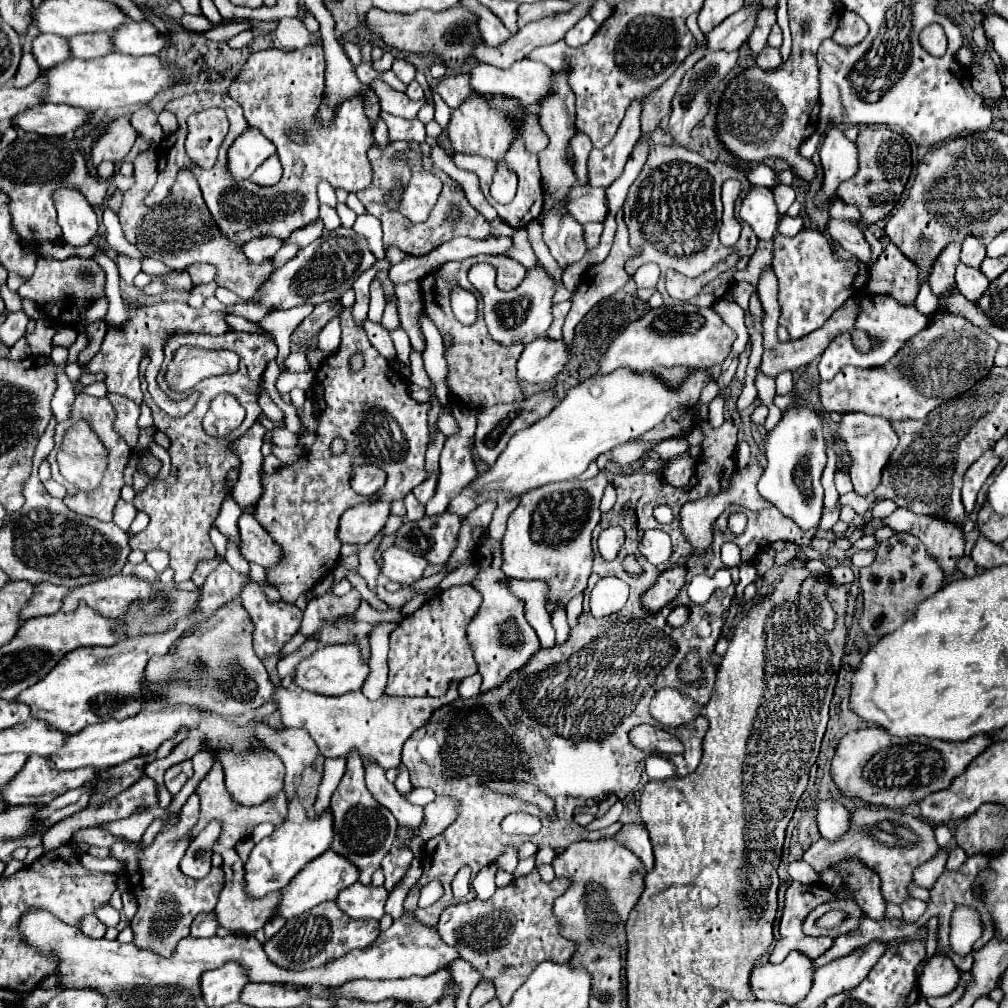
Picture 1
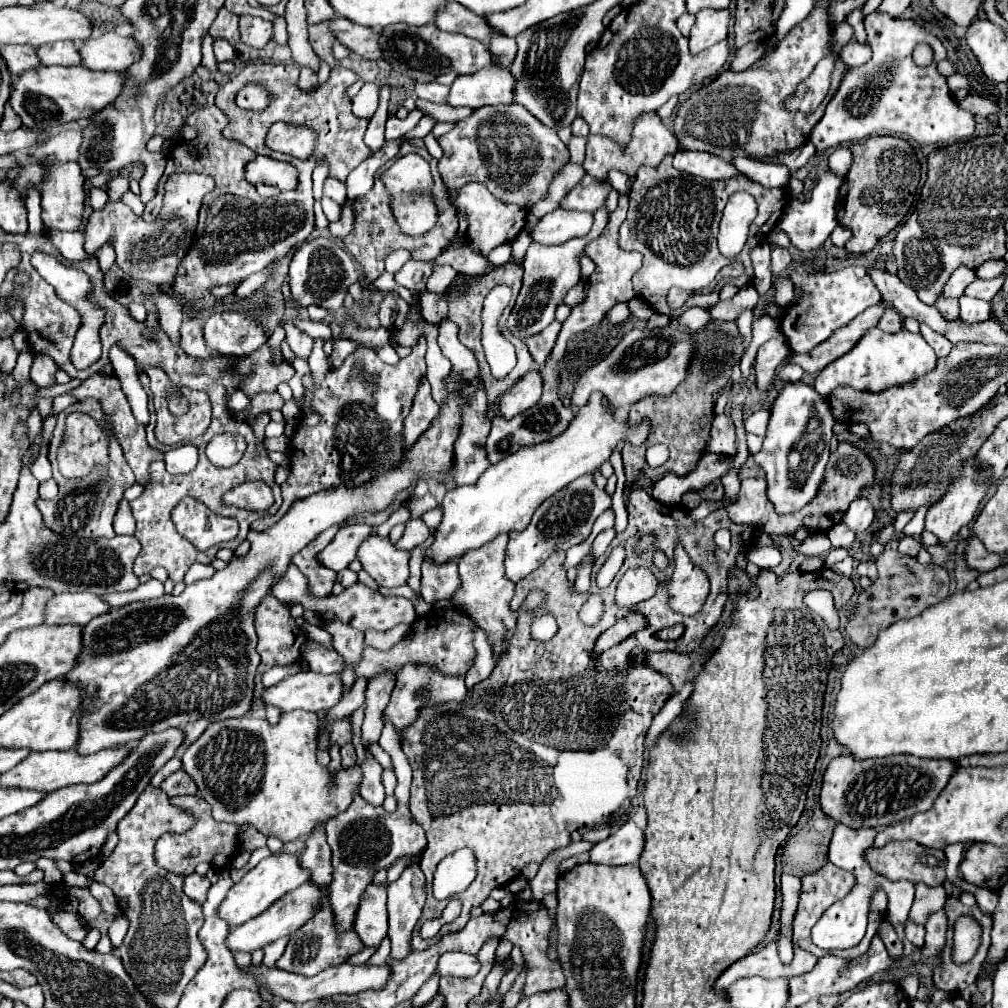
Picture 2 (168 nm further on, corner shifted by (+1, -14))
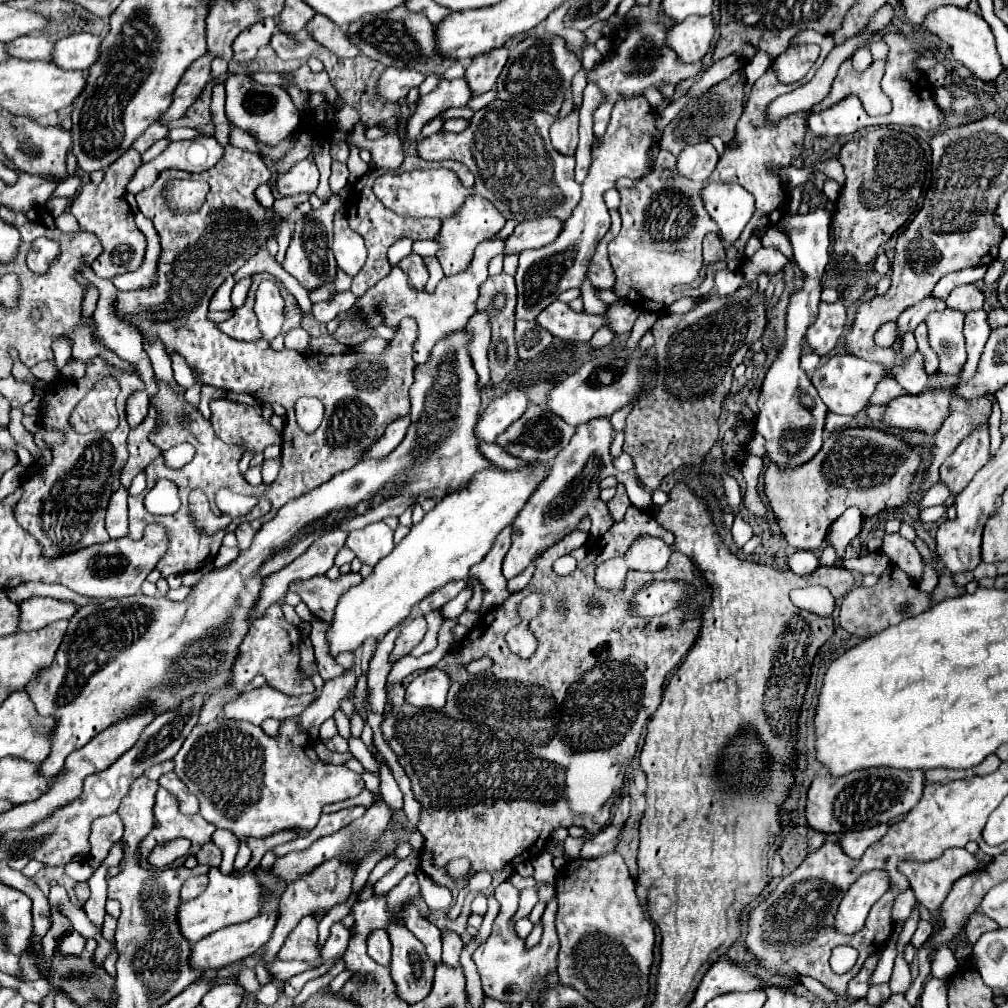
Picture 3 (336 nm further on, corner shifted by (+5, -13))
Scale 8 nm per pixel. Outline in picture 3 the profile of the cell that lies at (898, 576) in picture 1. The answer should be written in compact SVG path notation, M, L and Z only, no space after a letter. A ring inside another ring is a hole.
M897 566L887 568L885 574L879 576L879 582L871 588L853 588L841 604L839 624L849 632L857 634L861 638L869 638L881 630L885 630L891 624L899 624L903 618L917 616L925 612L931 606L931 596L923 594L919 588L911 588L905 572Z

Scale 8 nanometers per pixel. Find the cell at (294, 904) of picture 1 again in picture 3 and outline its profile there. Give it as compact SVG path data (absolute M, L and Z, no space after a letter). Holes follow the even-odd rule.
M261 912L259 916L255 916L253 920L249 920L245 924L221 928L217 932L209 934L209 938L203 938L201 942L193 944L189 964L197 970L207 970L207 968L221 968L221 966L229 966L233 962L239 962L239 960L255 954L257 950L261 950L267 944L275 922L277 922L277 912Z

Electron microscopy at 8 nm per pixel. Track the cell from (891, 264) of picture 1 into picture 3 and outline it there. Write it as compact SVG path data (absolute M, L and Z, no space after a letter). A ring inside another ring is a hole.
M887 322L887 324L883 324L883 326L875 332L875 342L877 342L877 346L889 348L889 346L893 346L895 340L897 340L895 322Z

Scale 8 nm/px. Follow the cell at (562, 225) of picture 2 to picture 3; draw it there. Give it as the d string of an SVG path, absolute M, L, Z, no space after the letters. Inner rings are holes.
M533 218L515 226L513 234L505 240L503 254L521 254L523 250L541 248L561 232L563 222L555 218Z

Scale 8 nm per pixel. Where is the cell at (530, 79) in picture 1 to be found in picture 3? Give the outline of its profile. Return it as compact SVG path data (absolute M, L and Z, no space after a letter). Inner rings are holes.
M463 78L441 80L433 92L417 100L417 106L405 118L405 140L417 142L421 138L423 124L433 120L437 114L449 110L451 106L465 106L469 100L471 100L471 90Z

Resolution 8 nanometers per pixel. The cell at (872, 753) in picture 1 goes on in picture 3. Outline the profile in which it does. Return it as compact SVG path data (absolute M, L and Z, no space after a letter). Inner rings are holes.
M873 768L873 770L857 770L853 774L845 774L841 778L833 778L825 774L811 782L807 792L805 818L809 828L825 834L845 834L859 832L863 828L871 828L877 822L891 822L893 818L907 814L921 798L925 788L925 774L917 770L889 770L889 768Z

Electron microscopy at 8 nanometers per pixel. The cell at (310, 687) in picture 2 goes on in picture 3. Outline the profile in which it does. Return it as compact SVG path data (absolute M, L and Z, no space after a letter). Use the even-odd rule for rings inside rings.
M269 686L247 688L235 700L223 706L223 716L261 726L261 722L267 718L287 720L301 714L301 710L307 708L315 696L317 694L285 696L279 690L273 690Z

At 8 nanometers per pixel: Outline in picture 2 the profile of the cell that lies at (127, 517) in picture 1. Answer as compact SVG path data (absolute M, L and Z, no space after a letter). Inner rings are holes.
M125 499L119 503L113 527L115 527L117 535L133 535L135 533L135 519L133 519L133 515L129 511L129 503Z

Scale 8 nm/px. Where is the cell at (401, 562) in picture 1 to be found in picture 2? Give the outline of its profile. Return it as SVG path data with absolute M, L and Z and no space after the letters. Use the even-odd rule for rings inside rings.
M373 533L359 547L357 559L381 587L407 585L409 553L395 549L395 545L389 539L381 539L377 533Z

